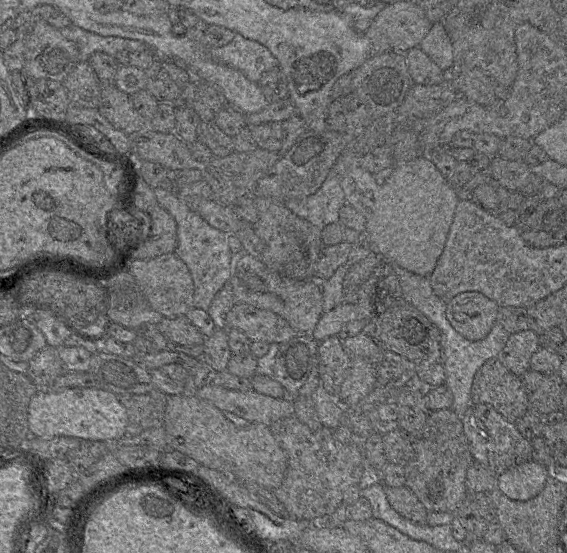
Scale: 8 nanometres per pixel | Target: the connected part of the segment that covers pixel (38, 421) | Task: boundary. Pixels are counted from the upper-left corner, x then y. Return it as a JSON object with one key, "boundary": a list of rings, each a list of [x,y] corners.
{"boundary":[[[39,389],[28,406],[28,426],[34,437],[71,437],[81,441],[115,444],[127,434],[128,414],[119,396],[106,389]]]}

